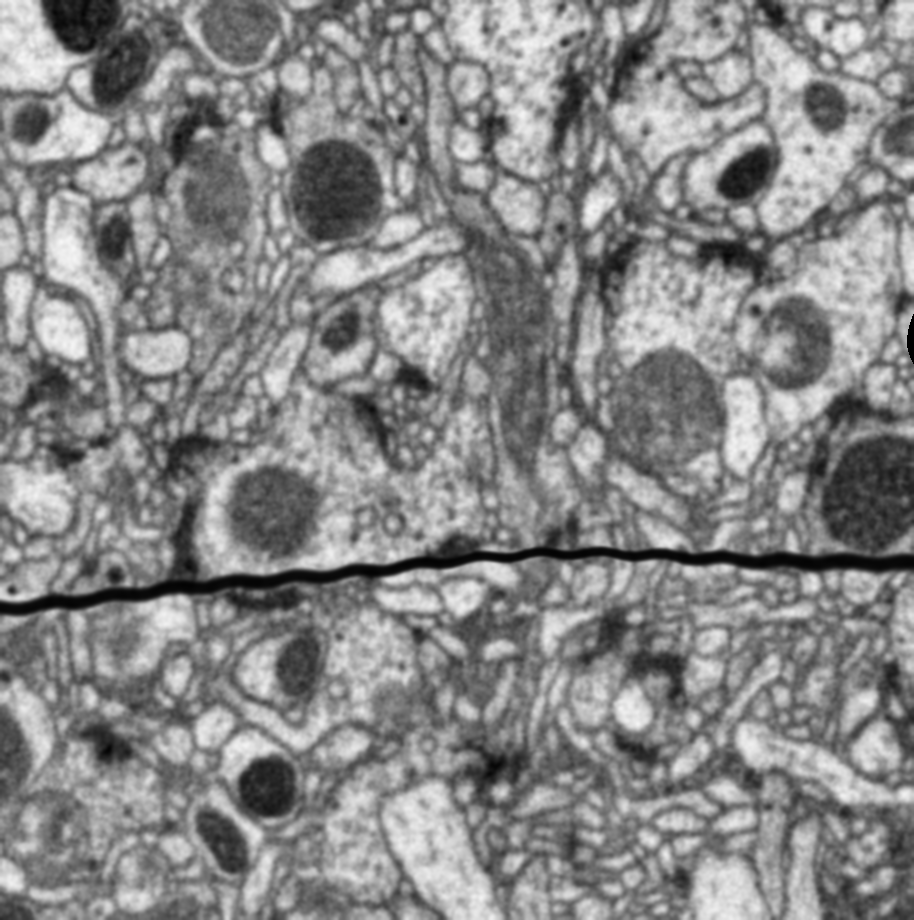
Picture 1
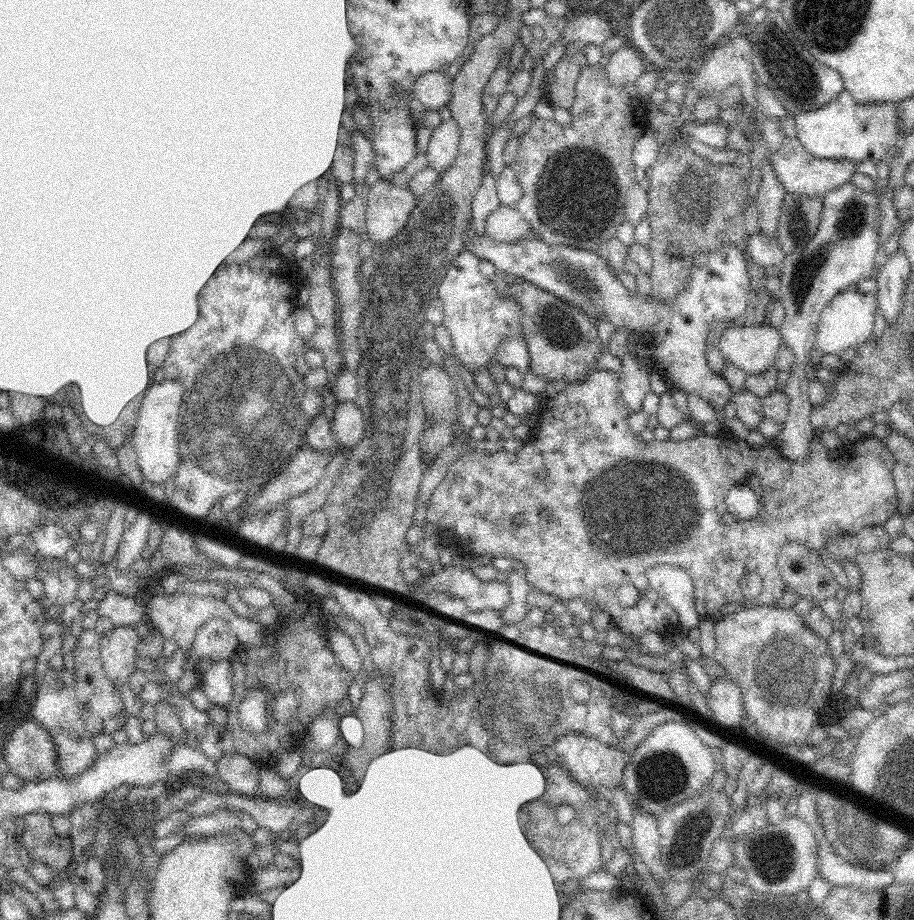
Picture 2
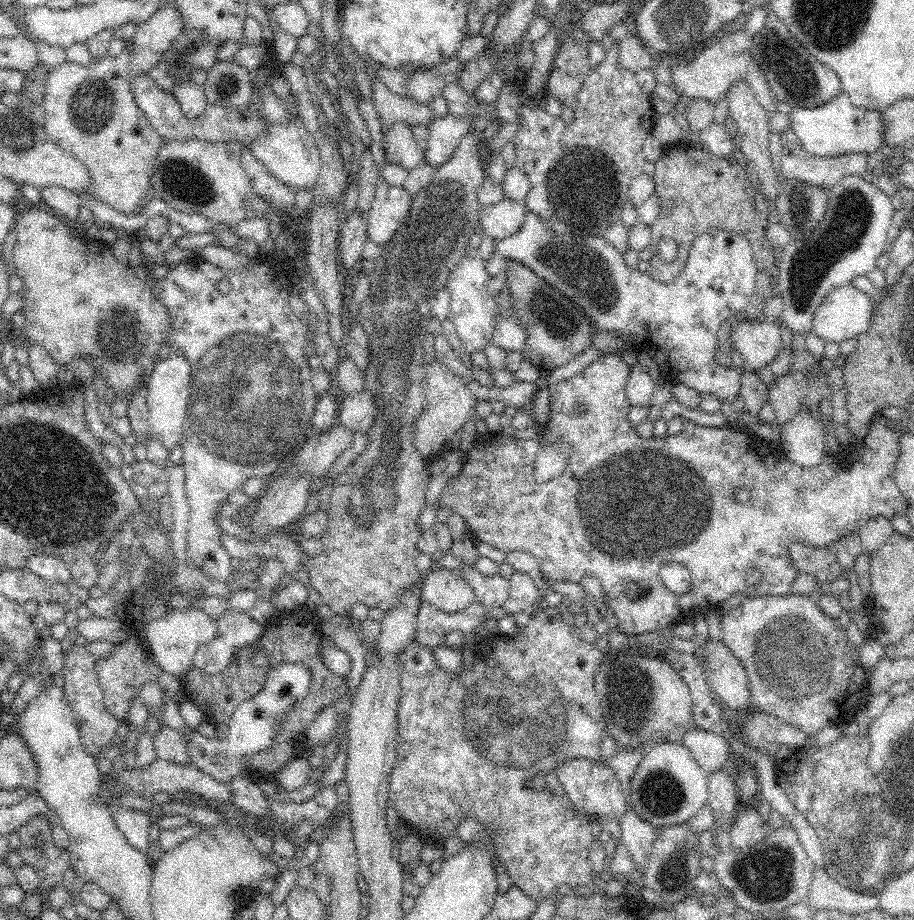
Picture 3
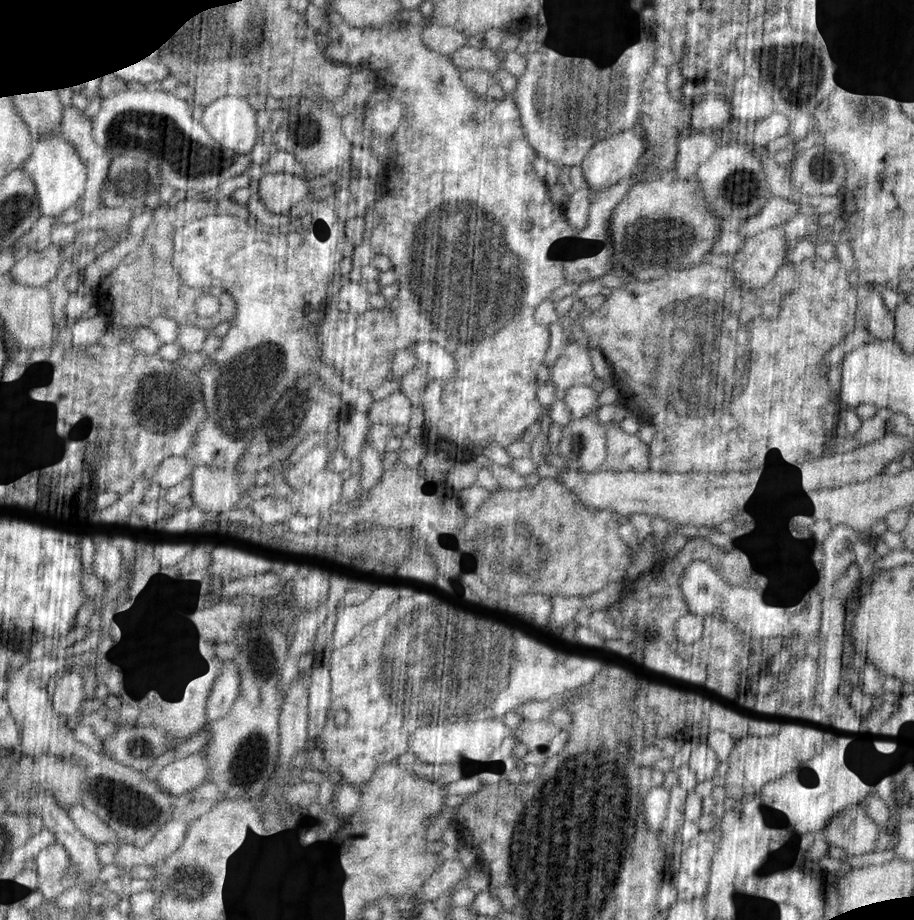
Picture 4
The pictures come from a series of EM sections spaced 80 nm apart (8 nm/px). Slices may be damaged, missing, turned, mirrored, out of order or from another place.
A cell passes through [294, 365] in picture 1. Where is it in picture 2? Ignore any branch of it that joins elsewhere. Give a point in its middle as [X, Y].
[635, 383]

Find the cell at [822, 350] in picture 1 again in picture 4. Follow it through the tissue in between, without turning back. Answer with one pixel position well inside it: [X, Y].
[381, 849]

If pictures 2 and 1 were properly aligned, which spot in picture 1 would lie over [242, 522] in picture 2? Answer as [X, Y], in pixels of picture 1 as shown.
[661, 512]

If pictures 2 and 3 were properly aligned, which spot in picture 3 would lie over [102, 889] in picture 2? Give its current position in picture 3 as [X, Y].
[98, 898]

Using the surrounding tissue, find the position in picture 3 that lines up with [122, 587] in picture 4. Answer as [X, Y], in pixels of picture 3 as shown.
[381, 96]

